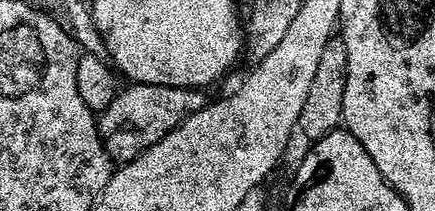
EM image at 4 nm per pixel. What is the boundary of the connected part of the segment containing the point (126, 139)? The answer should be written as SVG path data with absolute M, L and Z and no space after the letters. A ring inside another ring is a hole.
M127 84L119 88L112 103L108 103L108 107L101 110L97 118L102 146L115 162L128 162L140 156L143 151L152 147L160 139L164 139L164 135L172 132L188 115L202 110L208 104L206 95L203 90L194 88Z

